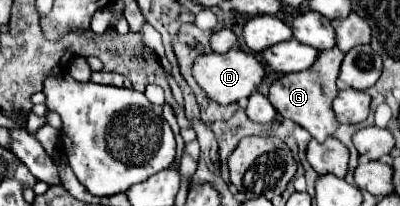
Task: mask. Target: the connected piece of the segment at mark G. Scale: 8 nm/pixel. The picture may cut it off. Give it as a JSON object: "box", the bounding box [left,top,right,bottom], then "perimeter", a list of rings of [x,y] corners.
{"box":[269,47,343,141],"perimeter":[[[333,47],[329,51],[321,51],[317,55],[317,63],[313,63],[313,67],[301,71],[301,73],[289,73],[289,75],[283,75],[281,79],[277,79],[277,83],[273,83],[269,87],[269,101],[273,103],[275,111],[285,117],[285,119],[291,119],[295,123],[299,123],[301,127],[305,127],[313,139],[317,141],[325,141],[329,135],[333,135],[333,131],[337,129],[337,119],[333,115],[333,109],[331,109],[331,101],[335,99],[337,95],[337,75],[339,75],[339,67],[341,67],[341,61],[343,61],[343,53]]]}

